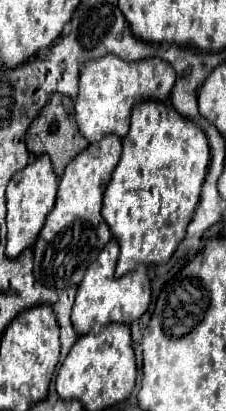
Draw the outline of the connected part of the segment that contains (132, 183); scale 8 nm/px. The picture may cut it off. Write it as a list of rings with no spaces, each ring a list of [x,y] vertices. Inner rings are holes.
[[[161,102],[135,104],[131,130],[123,138],[123,154],[103,194],[101,210],[121,246],[119,272],[129,272],[137,264],[163,264],[171,258],[199,204],[209,160],[209,142],[197,124]]]

